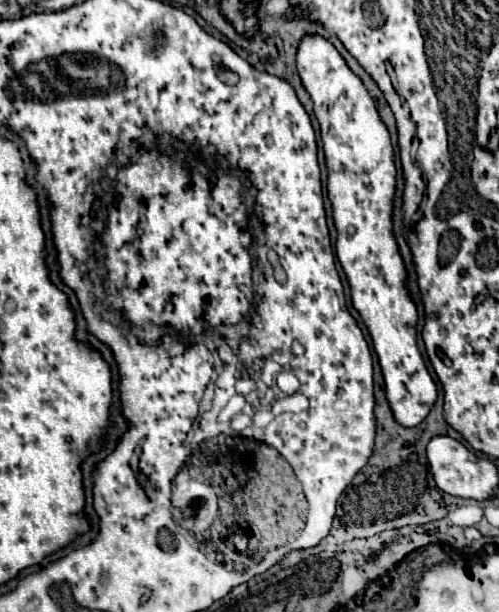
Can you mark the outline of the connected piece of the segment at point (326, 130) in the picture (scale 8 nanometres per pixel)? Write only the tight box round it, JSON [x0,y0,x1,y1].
[297,35,437,427]

